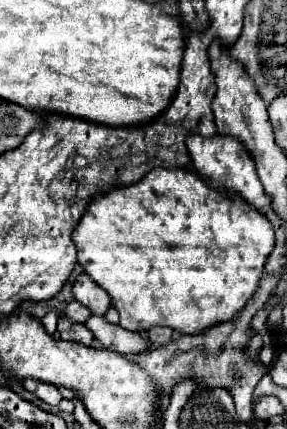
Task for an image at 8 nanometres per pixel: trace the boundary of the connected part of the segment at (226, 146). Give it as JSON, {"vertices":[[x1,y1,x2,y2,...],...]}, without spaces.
{"vertices":[[190,133,186,135,186,149,192,157,194,169,198,173,202,173,202,177,210,177,210,181,214,181,214,185,218,185,218,189,226,191,226,193,238,193,242,199,246,199,250,205,254,205,254,209,262,209,270,205,270,197,266,197,262,183,256,175,256,167,254,161,250,157,250,153,232,137,226,135,212,135,212,137,204,137,198,133]]}

